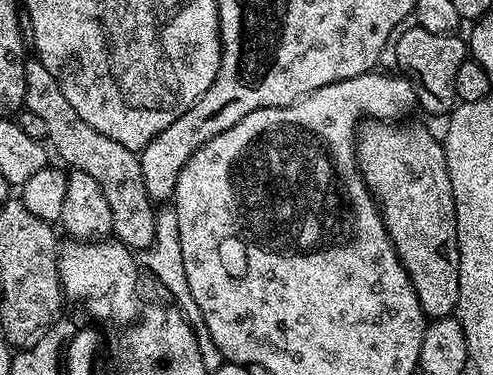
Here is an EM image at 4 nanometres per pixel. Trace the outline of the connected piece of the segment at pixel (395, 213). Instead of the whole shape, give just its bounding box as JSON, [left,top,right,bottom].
[355,123,461,317]

